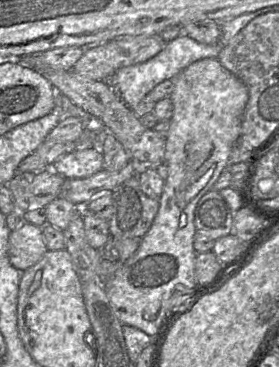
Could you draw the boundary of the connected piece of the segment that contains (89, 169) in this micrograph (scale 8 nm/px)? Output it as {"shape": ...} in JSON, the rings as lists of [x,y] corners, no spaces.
{"shape":[[[96,147],[75,149],[58,158],[51,169],[65,178],[86,178],[103,169],[104,157]]]}

